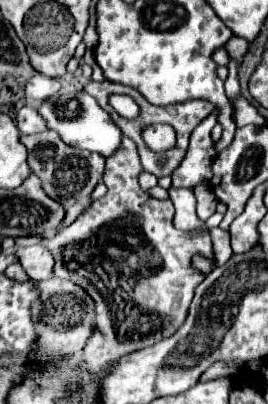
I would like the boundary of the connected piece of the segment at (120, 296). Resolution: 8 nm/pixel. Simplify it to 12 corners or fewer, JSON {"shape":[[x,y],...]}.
{"shape":[[136,143],[108,193],[48,241],[54,275],[94,301],[94,373],[186,321],[216,263],[138,185]]}

